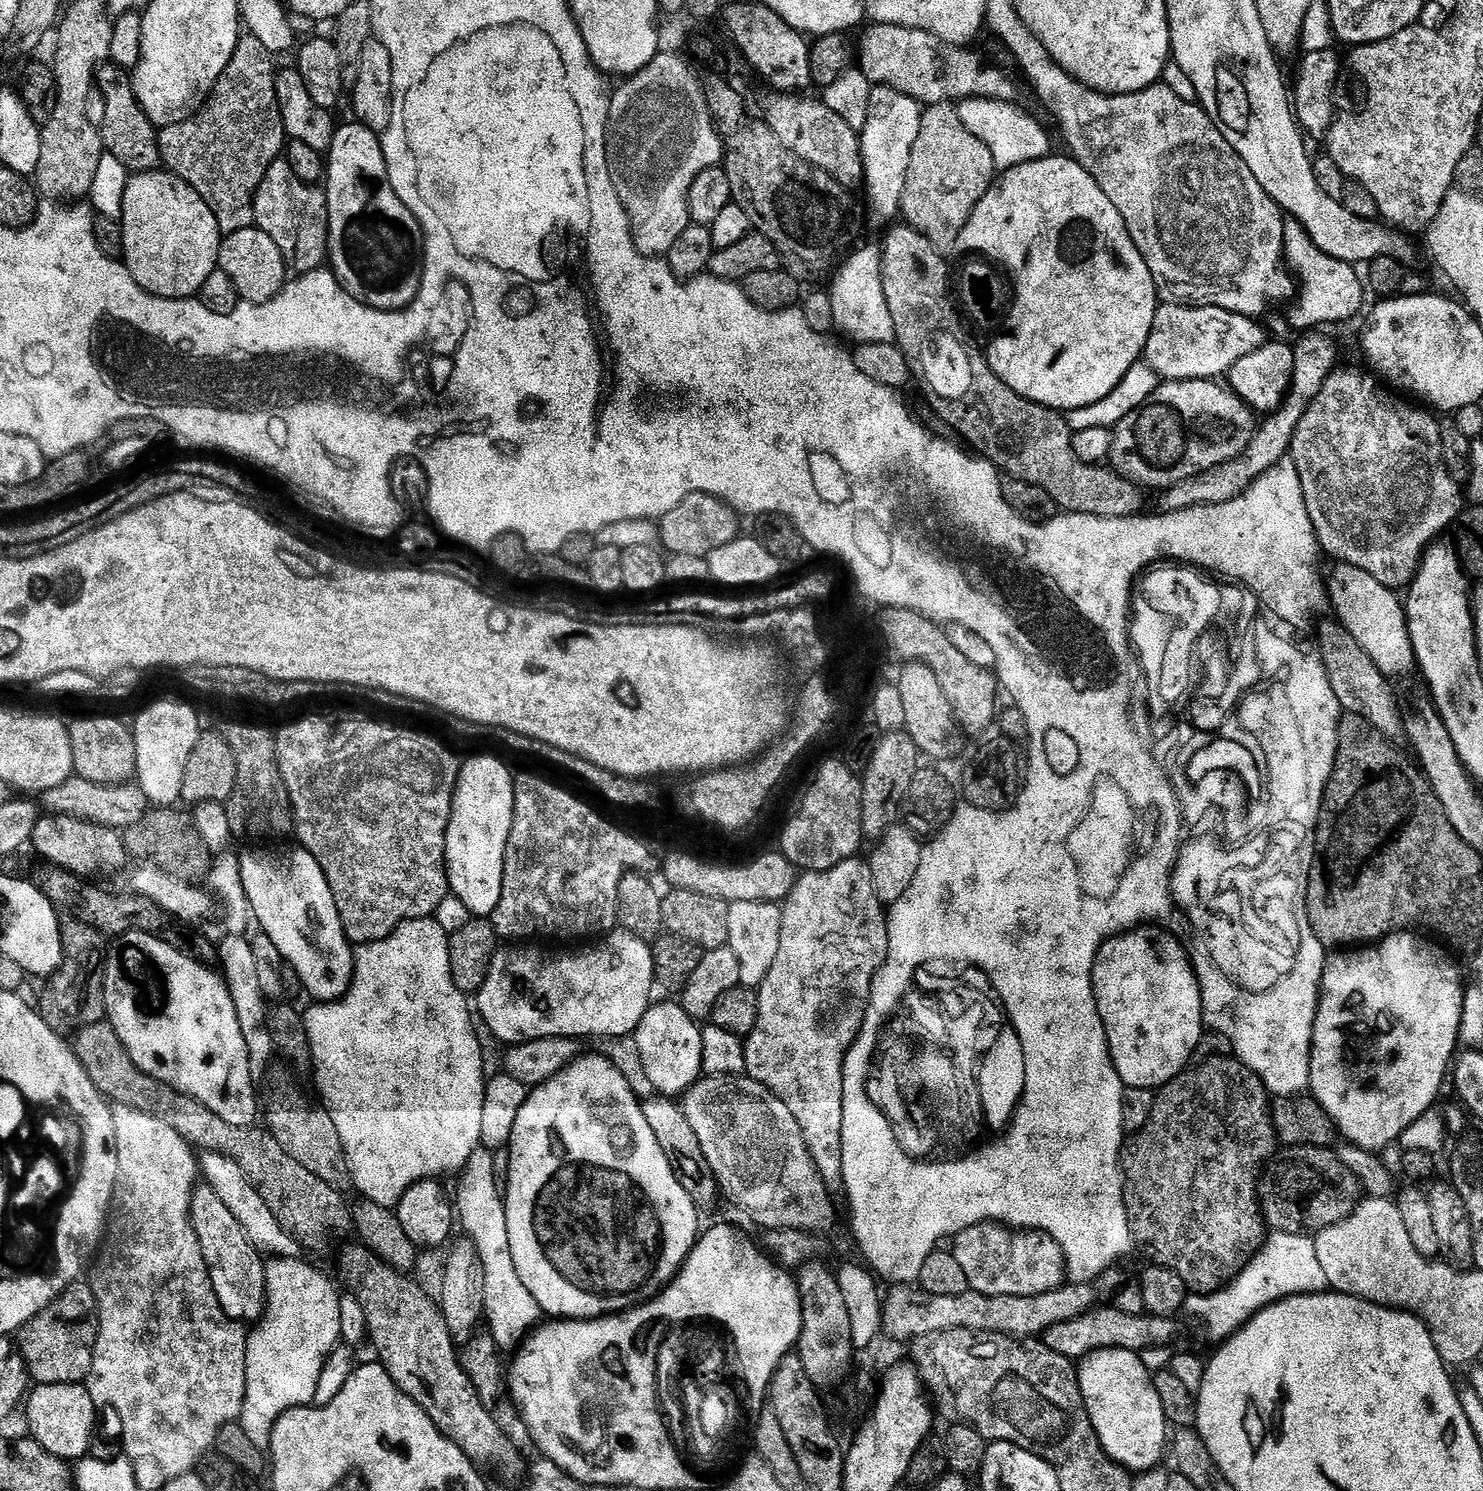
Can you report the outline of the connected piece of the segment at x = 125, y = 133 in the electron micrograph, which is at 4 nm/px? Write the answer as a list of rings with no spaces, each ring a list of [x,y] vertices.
[[[111,62],[101,63],[96,69],[95,87],[98,96],[104,99],[104,121],[99,121],[100,137],[104,143],[107,155],[118,158],[129,173],[150,172],[161,167],[158,132],[140,111],[136,95],[132,89],[132,81],[126,75],[125,69],[117,68]]]

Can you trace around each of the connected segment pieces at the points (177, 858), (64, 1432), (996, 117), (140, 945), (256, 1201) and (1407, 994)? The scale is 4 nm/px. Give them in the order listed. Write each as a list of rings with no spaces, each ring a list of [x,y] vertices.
[[[176,806],[153,807],[145,816],[138,818],[134,826],[123,829],[124,849],[133,861],[141,860],[141,865],[157,868],[175,880],[196,886],[211,872],[214,856],[206,846],[202,834],[198,834],[191,815],[187,811],[179,812],[180,810]]]
[[[36,1384],[27,1393],[26,1408],[27,1404],[31,1439],[65,1462],[79,1462],[89,1455],[98,1405],[84,1384]]]
[[[962,100],[958,104],[962,126],[966,126],[966,130],[970,130],[970,134],[974,134],[974,138],[978,138],[986,150],[990,150],[998,170],[1041,160],[1053,151],[1047,130],[1016,106],[1006,100]]]
[[[127,932],[113,944],[116,945],[107,949],[104,961],[104,1010],[107,1023],[126,1046],[130,1058],[147,1076],[214,1110],[222,1122],[253,1127],[258,1120],[256,1088],[252,1085],[254,1061],[248,1054],[246,1038],[242,1038],[234,998],[230,998],[223,975],[209,965],[186,958],[186,954],[178,954],[174,946],[150,932]]]
[[[205,1152],[199,1157],[198,1168],[206,1184],[222,1198],[222,1202],[237,1219],[238,1226],[245,1232],[246,1238],[255,1249],[264,1254],[269,1252],[269,1257],[286,1260],[294,1260],[301,1255],[302,1249],[299,1242],[290,1234],[286,1234],[286,1230],[282,1230],[282,1226],[278,1226],[278,1218],[274,1218],[274,1214],[270,1214],[266,1202],[262,1202],[256,1187],[248,1181],[246,1174],[242,1174],[238,1162],[234,1162],[222,1154]]]
[[[1412,930],[1393,932],[1391,936],[1373,943],[1371,946],[1360,946],[1355,950],[1344,950],[1327,961],[1324,966],[1324,977],[1320,983],[1320,1005],[1316,1008],[1316,1021],[1312,1031],[1312,1057],[1310,1058],[1310,1095],[1317,1100],[1330,1114],[1336,1124],[1336,1131],[1347,1143],[1355,1144],[1357,1148],[1365,1148],[1368,1152],[1379,1153],[1380,1148],[1387,1144],[1395,1145],[1404,1132],[1417,1120],[1422,1113],[1429,1111],[1440,1092],[1440,1087],[1446,1084],[1450,1065],[1458,1052],[1459,1023],[1462,1022],[1465,985],[1460,984],[1460,972],[1456,964],[1439,948],[1441,945],[1427,944],[1423,935]]]

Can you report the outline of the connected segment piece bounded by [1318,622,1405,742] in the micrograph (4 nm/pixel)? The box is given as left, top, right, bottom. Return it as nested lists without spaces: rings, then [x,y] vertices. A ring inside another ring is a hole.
[[[1338,622],[1332,624],[1324,624],[1320,628],[1320,636],[1318,635],[1318,647],[1320,657],[1328,671],[1328,684],[1332,687],[1334,698],[1338,698],[1341,709],[1344,712],[1353,712],[1359,716],[1365,716],[1373,726],[1375,726],[1385,738],[1393,742],[1399,741],[1405,735],[1404,717],[1402,709],[1396,705],[1396,696],[1392,693],[1389,677],[1382,674],[1382,670],[1378,670],[1378,666],[1374,666],[1374,662],[1370,662],[1370,654],[1366,654],[1366,650],[1362,650],[1362,646],[1358,646],[1358,642],[1354,642],[1354,638],[1350,638],[1350,634]]]

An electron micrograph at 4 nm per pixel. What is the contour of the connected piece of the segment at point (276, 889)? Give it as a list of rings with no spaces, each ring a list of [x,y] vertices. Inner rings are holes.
[[[299,846],[293,848],[293,852],[252,850],[256,852],[248,852],[244,857],[239,857],[242,886],[245,887],[251,915],[259,931],[266,933],[270,942],[278,946],[281,961],[296,971],[301,986],[313,996],[311,998],[313,1001],[341,1000],[348,992],[348,987],[352,985],[354,948],[344,932],[342,918],[334,902],[334,894],[330,894],[330,882],[326,882],[322,866],[314,862],[314,854]]]

